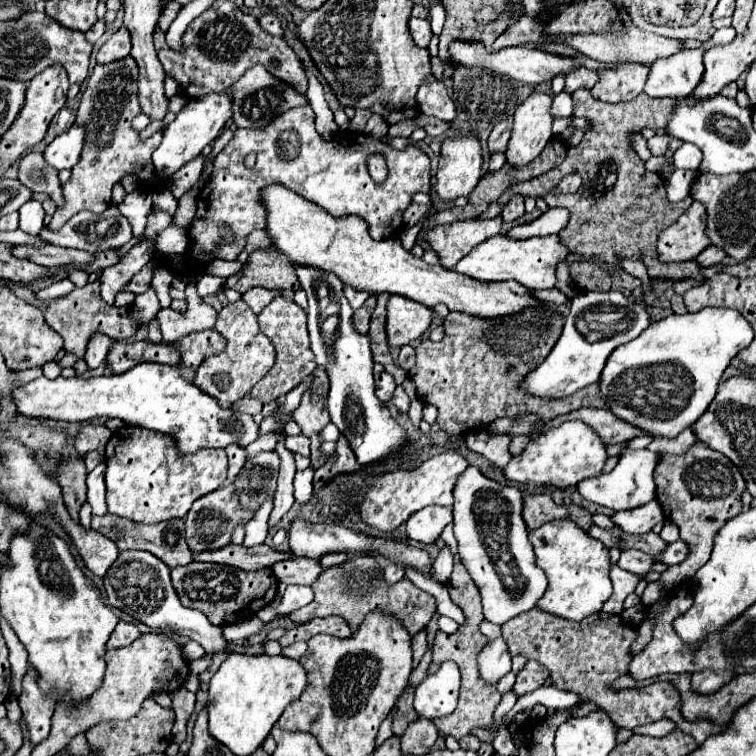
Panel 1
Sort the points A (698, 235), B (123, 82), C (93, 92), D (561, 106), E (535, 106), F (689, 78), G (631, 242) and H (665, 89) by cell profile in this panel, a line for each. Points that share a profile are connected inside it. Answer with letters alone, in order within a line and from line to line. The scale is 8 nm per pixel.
A
B C
D
E
F H
G

